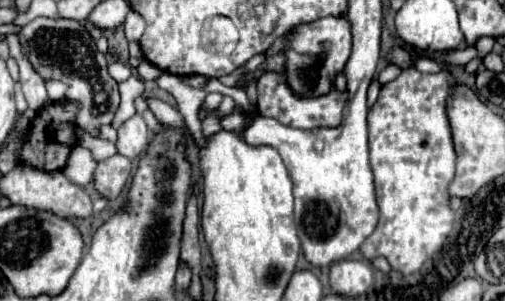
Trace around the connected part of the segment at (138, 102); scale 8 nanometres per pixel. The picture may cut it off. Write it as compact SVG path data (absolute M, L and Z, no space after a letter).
M138 97L135 100L135 106L137 107L137 112L135 117L131 117L127 123L123 123L117 133L119 133L119 139L117 139L117 151L129 159L135 159L139 157L147 145L149 145L149 129L145 125L143 119L143 111L148 108L146 100L144 98Z

